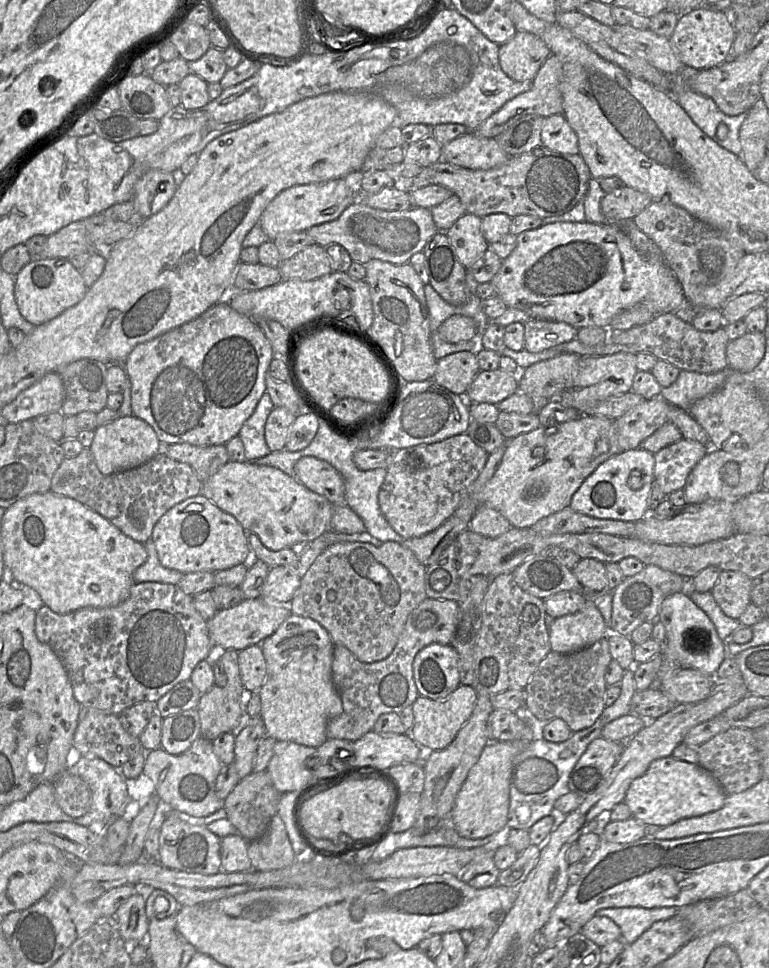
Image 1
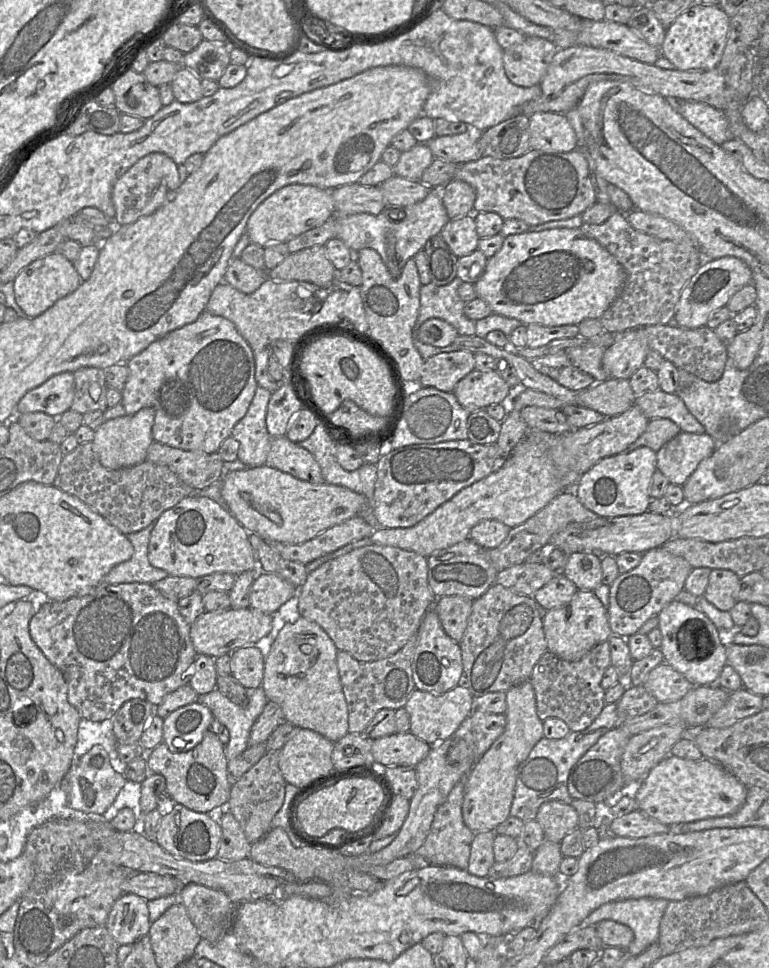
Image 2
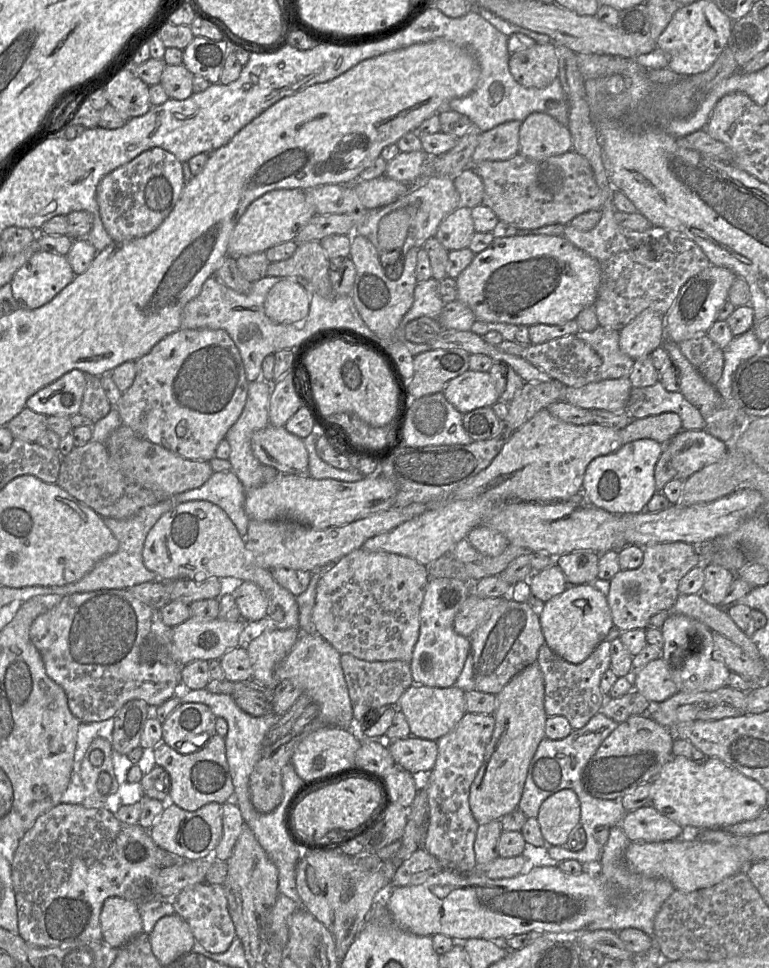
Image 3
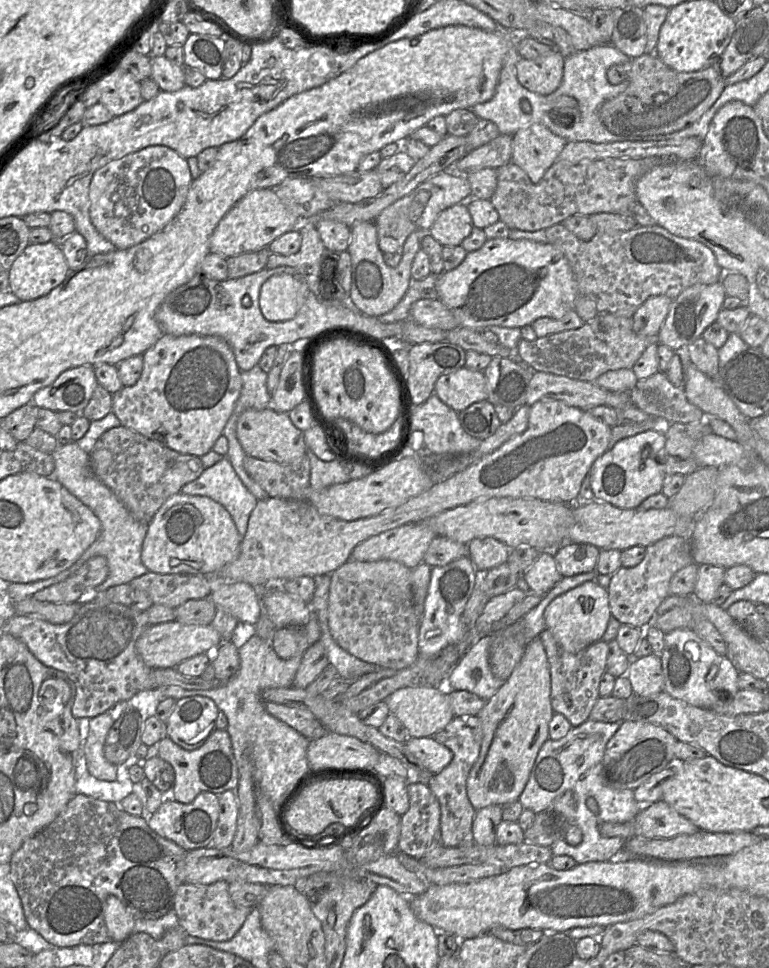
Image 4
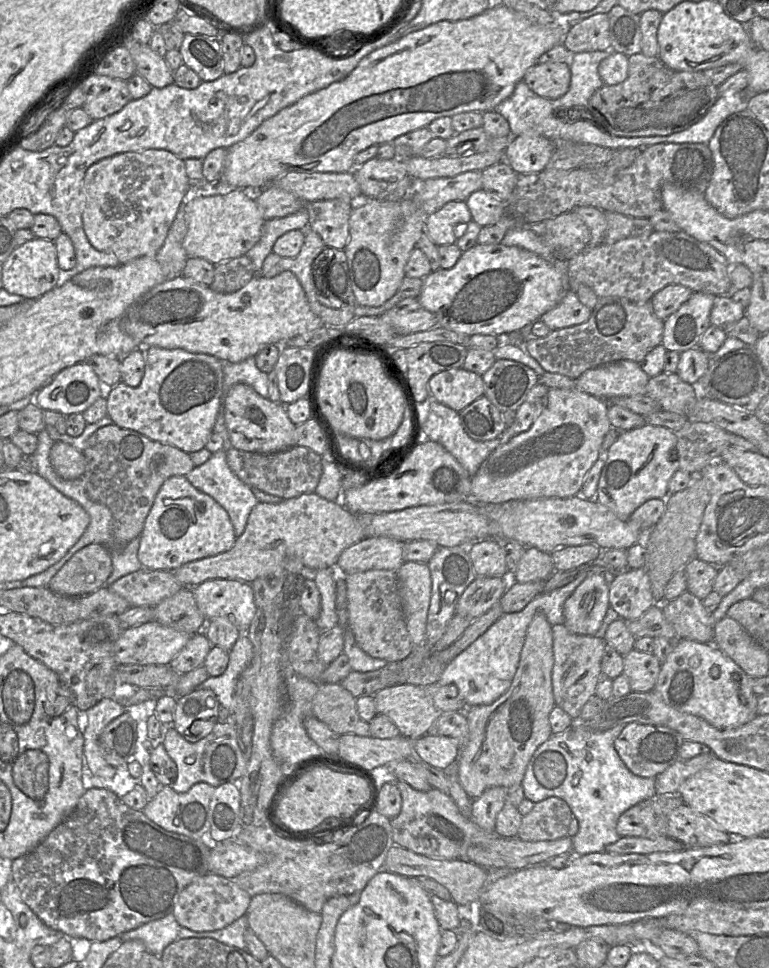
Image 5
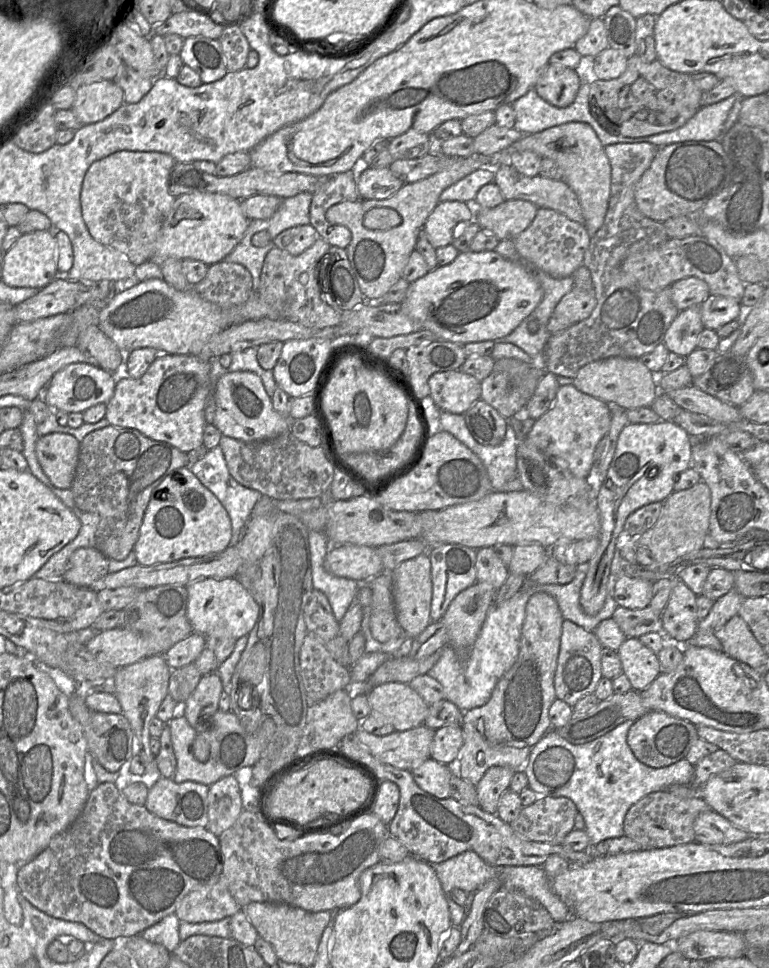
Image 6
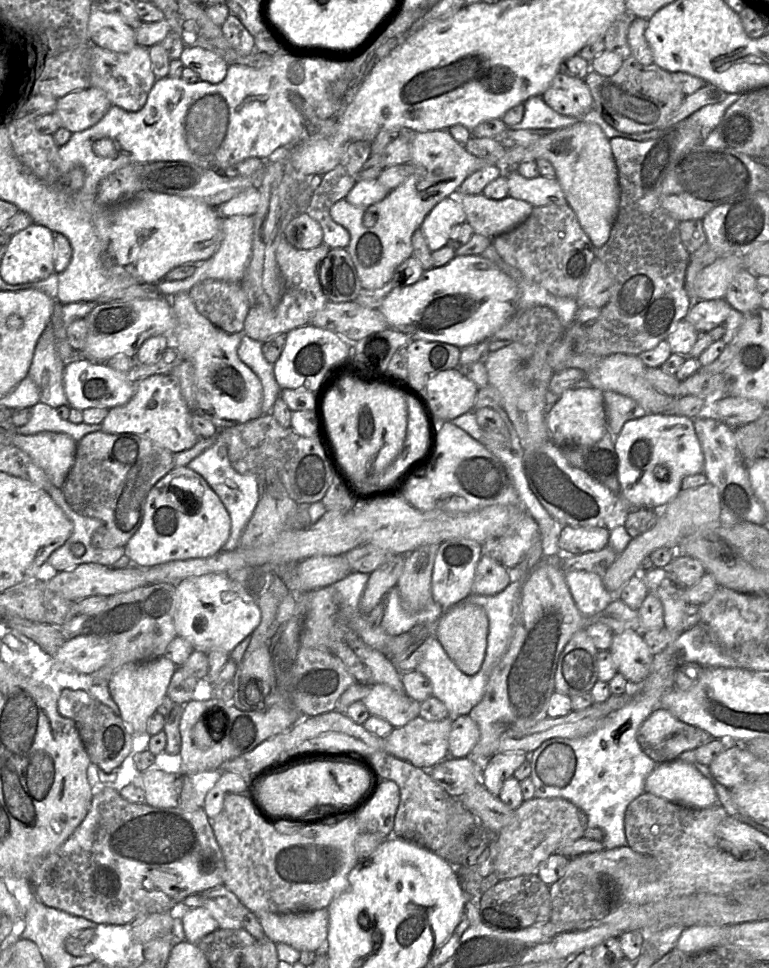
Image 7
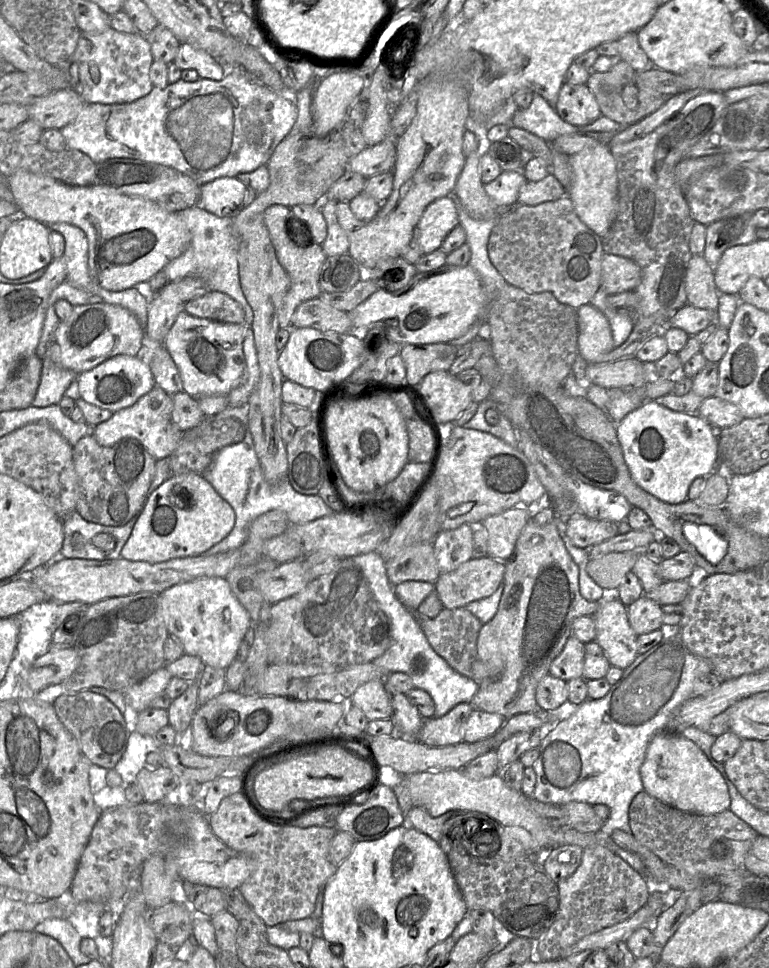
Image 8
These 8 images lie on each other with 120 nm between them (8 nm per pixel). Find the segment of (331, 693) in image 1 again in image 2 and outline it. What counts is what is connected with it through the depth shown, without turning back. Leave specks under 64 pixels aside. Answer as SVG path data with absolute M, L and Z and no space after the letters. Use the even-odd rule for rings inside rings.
M303 617L294 623L281 623L271 638L261 685L268 701L280 706L284 721L315 731L334 743L348 733L348 708L337 667L337 652L334 642L317 623Z

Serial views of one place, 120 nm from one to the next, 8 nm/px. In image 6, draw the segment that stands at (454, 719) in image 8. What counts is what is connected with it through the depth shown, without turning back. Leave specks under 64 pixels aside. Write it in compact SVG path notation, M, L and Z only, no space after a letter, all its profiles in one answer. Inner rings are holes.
M422 724L406 731L394 730L384 736L368 733L360 727L354 733L380 762L411 771L430 758L435 730Z

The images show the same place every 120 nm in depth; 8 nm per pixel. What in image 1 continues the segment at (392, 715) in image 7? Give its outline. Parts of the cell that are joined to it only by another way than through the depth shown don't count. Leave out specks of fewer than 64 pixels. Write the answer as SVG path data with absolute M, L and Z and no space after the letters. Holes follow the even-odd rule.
M461 684L444 699L429 699L419 695L412 704L414 722L409 731L410 735L425 751L446 748L469 719L477 698L478 694L471 685Z

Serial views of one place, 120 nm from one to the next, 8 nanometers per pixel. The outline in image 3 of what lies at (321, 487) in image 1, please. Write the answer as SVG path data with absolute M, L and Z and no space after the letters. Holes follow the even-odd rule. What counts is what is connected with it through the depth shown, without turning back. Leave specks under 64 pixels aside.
M268 425L251 438L254 456L262 465L279 473L308 475L308 452L303 439L291 434L285 427Z

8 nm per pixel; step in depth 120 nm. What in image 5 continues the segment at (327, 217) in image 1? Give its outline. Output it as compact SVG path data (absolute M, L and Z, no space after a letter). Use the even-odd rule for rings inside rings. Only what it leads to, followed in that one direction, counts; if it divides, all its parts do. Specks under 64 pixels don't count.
M228 189L219 194L191 195L185 202L187 232L183 240L183 247L188 257L199 257L217 265L228 259L237 258L247 253L261 238L262 227L265 222L254 194L260 190Z

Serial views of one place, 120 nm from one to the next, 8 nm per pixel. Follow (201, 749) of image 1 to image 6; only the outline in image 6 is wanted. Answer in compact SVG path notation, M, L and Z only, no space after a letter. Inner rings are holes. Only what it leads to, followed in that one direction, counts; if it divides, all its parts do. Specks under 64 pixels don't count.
M217 710L212 718L213 725L203 731L203 737L210 748L209 758L205 762L198 761L192 753L192 743L196 736L196 730L187 719L178 712L169 721L171 741L177 762L173 776L174 782L193 781L210 786L225 776L233 775L241 768L253 767L276 731L275 722L271 718L264 719L258 730L252 734L244 730L236 715L231 711Z

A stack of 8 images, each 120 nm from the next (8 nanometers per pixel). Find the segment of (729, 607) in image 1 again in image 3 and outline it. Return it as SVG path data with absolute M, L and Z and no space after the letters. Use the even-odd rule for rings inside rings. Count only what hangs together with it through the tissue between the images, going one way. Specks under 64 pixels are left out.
M703 563L705 580L700 596L706 602L722 607L722 602L736 575L725 567Z

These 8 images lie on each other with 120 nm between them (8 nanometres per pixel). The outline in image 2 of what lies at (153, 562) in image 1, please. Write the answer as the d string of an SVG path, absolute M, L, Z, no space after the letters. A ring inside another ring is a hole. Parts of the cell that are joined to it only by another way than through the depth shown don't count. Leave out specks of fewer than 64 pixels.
M155 523L145 529L126 535L134 548L134 554L128 561L113 567L103 578L102 585L124 583L149 583L165 579L169 574L153 567L148 560L148 545Z

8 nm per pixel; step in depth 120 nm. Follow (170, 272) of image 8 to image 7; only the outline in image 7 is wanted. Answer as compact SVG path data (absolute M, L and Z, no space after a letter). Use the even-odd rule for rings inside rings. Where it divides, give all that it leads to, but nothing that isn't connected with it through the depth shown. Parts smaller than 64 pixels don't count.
M236 215L223 217L223 239L217 252L209 259L196 264L197 266L192 276L183 280L162 279L155 283L159 292L163 296L174 296L179 292L188 293L194 285L207 279L240 283L245 276L245 271L252 253L253 229L254 223L252 216Z

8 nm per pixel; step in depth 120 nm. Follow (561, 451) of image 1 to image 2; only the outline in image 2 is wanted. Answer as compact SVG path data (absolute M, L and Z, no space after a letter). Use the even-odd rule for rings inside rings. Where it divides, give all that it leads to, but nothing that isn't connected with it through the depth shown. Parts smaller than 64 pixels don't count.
M526 434L514 447L510 455L502 460L487 477L460 490L416 525L409 528L377 528L371 534L370 540L372 544L393 546L429 557L435 551L448 548L468 539L471 529L481 521L497 520L510 528L518 526L544 508L561 492L562 489L555 477L555 468L545 443L528 439Z

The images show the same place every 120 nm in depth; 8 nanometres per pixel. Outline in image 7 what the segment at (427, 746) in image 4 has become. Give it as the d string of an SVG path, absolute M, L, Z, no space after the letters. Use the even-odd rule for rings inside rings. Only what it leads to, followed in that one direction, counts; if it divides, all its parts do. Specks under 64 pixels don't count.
M467 714L452 718L448 740L448 757L466 757L479 740L480 731L476 722Z

